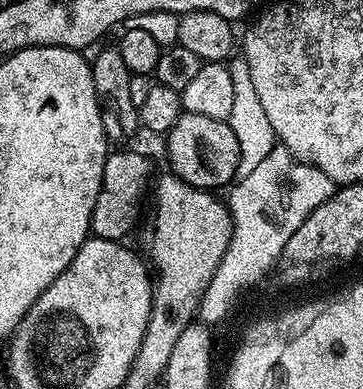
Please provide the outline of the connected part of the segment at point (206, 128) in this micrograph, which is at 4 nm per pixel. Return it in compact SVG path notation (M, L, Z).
M184 111L169 129L166 142L168 142L168 163L171 174L191 187L205 189L227 188L235 177L235 170L239 163L238 140L227 121L214 117L202 117L198 113Z

